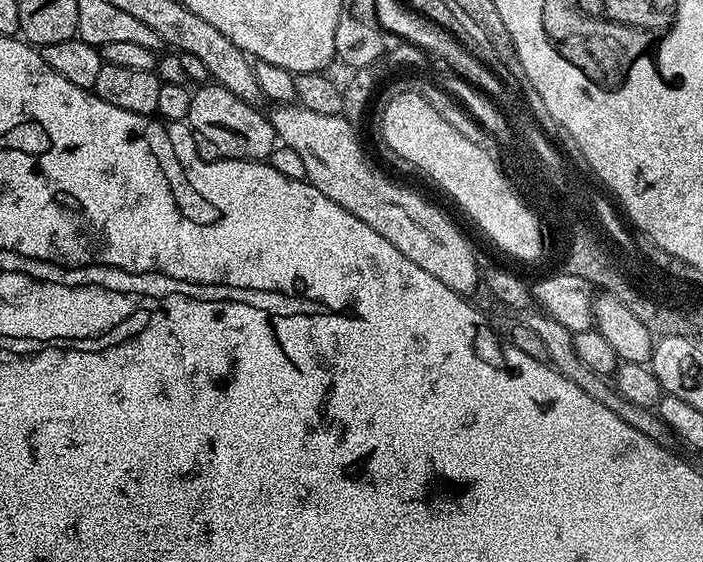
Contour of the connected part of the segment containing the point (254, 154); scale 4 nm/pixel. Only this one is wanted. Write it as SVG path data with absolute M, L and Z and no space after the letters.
M205 82L192 92L190 114L186 123L203 143L205 140L210 147L217 148L221 157L264 162L275 150L278 141L274 126L268 121L267 115L263 111L260 113L256 107L255 103L239 100L221 84Z

